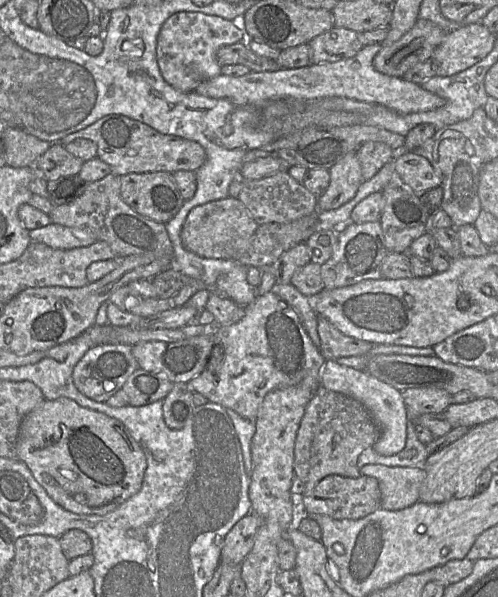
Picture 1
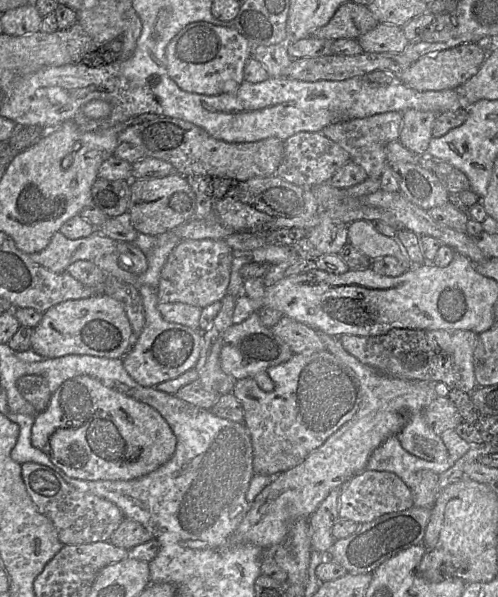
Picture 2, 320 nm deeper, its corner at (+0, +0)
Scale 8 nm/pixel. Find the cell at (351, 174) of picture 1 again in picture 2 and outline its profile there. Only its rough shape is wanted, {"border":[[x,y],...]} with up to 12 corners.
{"border":[[385,112],[333,123],[321,131],[369,178],[388,165],[403,115]]}

